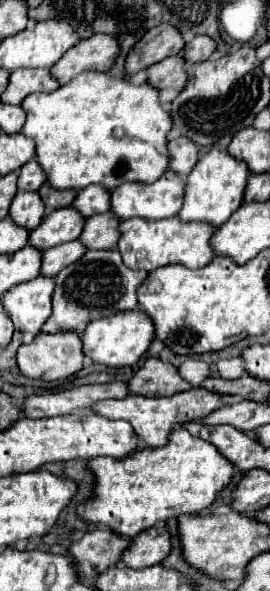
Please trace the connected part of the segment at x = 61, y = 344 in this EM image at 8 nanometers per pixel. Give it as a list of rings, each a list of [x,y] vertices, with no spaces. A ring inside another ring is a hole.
[[[56,332],[56,334],[38,334],[30,344],[18,348],[18,368],[28,378],[40,380],[60,380],[82,370],[82,338],[76,332]]]

